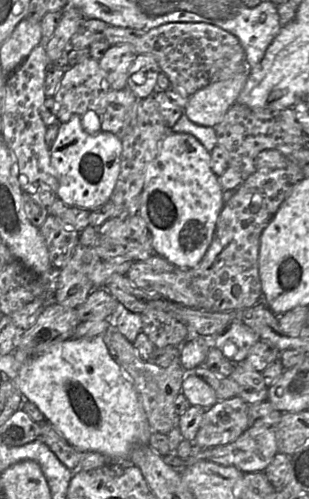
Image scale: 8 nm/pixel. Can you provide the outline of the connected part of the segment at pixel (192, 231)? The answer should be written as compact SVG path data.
M169 130L160 145L159 151L155 159L150 163L146 181L144 184L143 191L141 193L140 198L140 206L138 210L138 215L144 220L148 231L150 233L150 239L152 243L152 247L154 249L155 254L160 255L166 258L169 262L174 265L183 268L183 269L192 269L195 268L200 261L203 259L208 247L210 246L214 231L216 229L216 223L219 217L219 214L223 208L224 200L223 200L223 190L219 183L219 176L215 174L211 167L211 151L209 152L206 147L193 135L188 133L176 133Z

